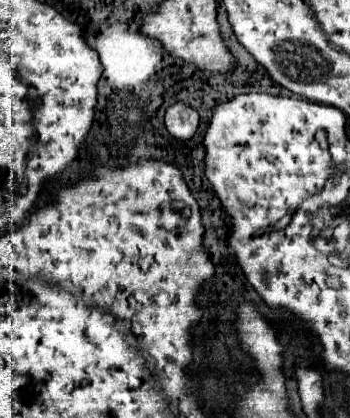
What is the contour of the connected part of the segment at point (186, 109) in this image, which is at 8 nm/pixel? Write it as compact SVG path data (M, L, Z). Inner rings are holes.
M186 103L170 105L166 111L166 117L164 117L166 129L176 139L190 139L198 129L198 121L200 121L198 111Z

